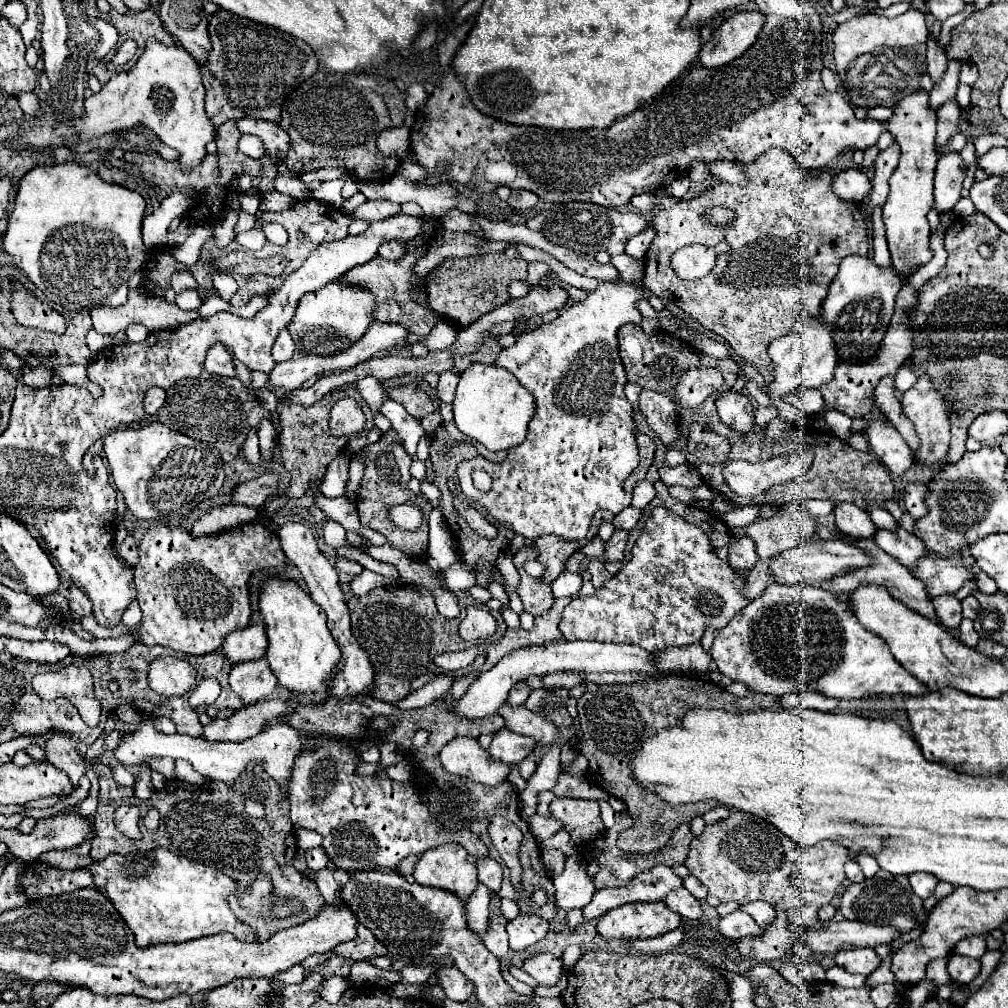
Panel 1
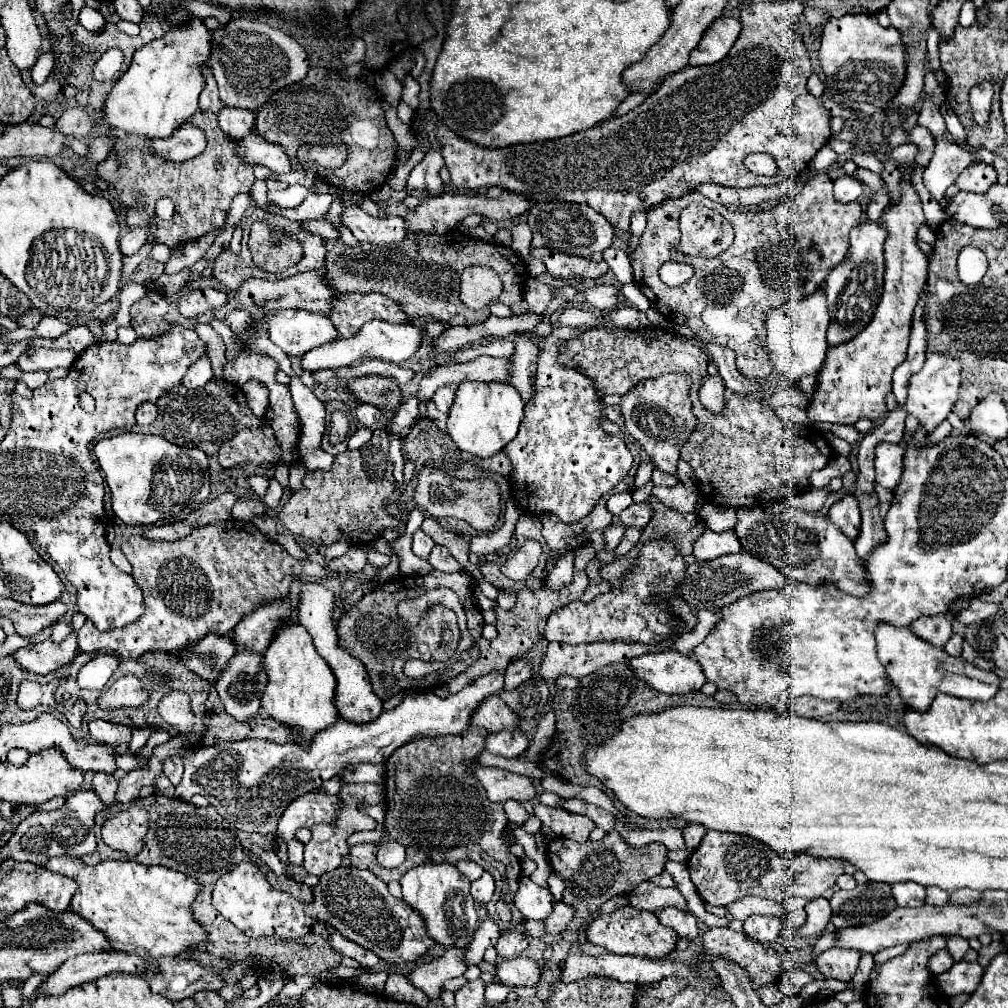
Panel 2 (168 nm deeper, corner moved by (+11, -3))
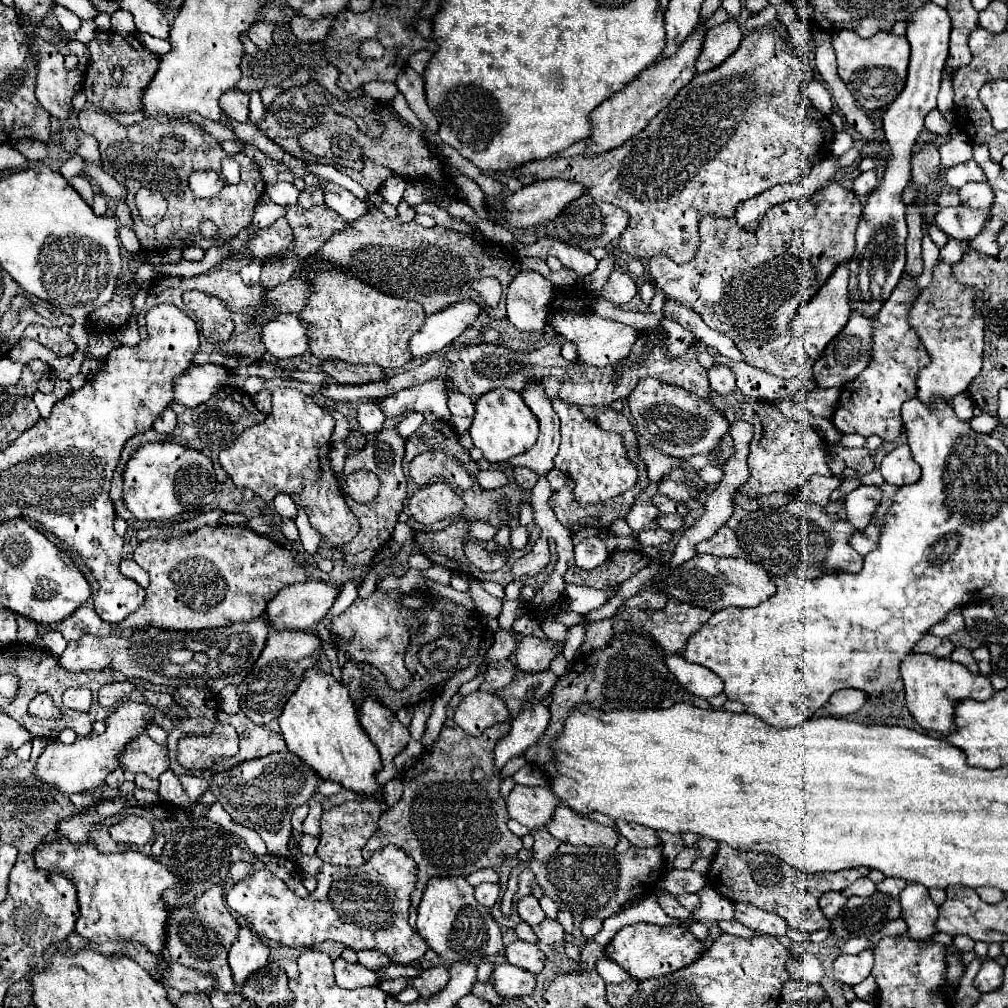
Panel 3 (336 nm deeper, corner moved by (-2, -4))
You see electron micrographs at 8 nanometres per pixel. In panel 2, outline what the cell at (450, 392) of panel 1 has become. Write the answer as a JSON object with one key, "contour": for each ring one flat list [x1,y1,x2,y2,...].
{"contour":[[444,386,444,388,440,388,436,394,434,394,434,404,436,404,436,408,440,410,440,412,448,412,450,410,450,406,454,404,454,388,452,386]]}

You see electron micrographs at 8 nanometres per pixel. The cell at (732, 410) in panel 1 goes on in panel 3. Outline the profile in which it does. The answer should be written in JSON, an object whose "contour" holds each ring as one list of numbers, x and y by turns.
{"contour":[[713,365,709,369,709,383,719,395,729,395,735,391,735,375,727,365]]}

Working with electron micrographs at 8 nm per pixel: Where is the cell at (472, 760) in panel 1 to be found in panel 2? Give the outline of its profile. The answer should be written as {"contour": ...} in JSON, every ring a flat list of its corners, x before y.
{"contour":[[480,764,474,766,474,776,486,788,490,802,504,804,510,798,518,802,526,802,536,794,536,788,528,776,512,774,500,768,486,768]]}

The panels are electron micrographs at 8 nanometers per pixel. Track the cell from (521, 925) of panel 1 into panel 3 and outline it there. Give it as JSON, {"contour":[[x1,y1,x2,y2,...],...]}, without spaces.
{"contour":[[515,941,505,949,505,955,511,965,523,967,531,973,539,973,545,967,545,955,541,953,541,949,535,943]]}

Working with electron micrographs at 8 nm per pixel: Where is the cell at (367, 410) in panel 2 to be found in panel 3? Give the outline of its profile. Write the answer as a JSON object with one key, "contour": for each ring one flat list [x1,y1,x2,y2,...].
{"contour":[[367,401,367,403,361,403,359,409,357,409,357,421,359,421,359,427,367,433,377,433,383,429,383,423,385,423,385,415,381,411,381,407,375,403,375,401]]}

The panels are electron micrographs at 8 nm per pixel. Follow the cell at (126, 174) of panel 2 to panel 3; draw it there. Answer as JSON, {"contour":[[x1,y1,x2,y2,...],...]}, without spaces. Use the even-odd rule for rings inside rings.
{"contour":[[83,109,79,111,79,123,81,129,89,135,93,135,99,141,99,151,101,151,101,161,103,169,113,175,119,183,127,187,127,205,135,209,135,193,139,187,149,187,157,189,165,195,169,209,161,223,157,225,145,225,137,209,133,211,133,221,135,221,135,235,141,243,141,249,145,253,155,253,155,251,165,251,171,247,181,247,181,245,197,245,201,249,209,249,219,243,219,239,229,241,233,239,247,223,253,219,253,211,257,201,265,193,265,183,261,175,261,167,253,163,247,155,235,155,235,161,241,165,241,181,237,185,225,185,219,195,211,199,197,199,193,191,187,185,187,179,193,171,215,171,219,173,221,159,227,157,225,149,221,143,209,135,201,125,193,123,191,119,183,119,183,123,151,123,151,119,135,123,131,127,125,127,117,123,111,115,95,109],[161,139,179,139,183,143,183,149,177,153,161,149],[211,219,213,223,219,225,219,237,217,239,205,239,199,235,199,221]]}

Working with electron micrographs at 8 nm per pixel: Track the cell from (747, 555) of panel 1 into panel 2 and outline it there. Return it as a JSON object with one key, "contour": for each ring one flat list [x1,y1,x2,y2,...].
{"contour":[[704,530,694,542,694,558,696,560,712,560,712,558,718,558,724,554,736,554,740,550,742,550,742,546,738,544,734,530,726,530,722,534]]}

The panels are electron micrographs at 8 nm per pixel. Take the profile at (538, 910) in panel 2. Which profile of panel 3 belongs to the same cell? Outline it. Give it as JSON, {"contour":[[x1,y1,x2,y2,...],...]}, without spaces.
{"contour":[[527,895,527,897,521,897,517,901,517,913,521,915,523,921,527,921,529,925,539,925,543,919,545,919,545,911,541,909,537,897,533,895]]}

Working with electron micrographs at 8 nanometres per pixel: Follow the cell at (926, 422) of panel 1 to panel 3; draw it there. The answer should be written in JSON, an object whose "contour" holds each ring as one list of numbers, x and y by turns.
{"contour":[[935,265,931,285,921,291,913,311,909,311,909,323,917,329,931,355,931,365,923,367,917,377,917,397,929,407,937,401,951,403,957,395,965,393,971,381,981,373,985,321,973,311,973,297,971,289,955,283,951,267]]}

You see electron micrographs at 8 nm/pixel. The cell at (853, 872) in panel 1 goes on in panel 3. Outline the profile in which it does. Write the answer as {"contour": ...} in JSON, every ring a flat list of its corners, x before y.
{"contour":[[861,877,861,879,857,879,857,881,849,887,849,893,851,893,851,895,861,895,861,897,873,895,873,893,875,893,875,883,869,881,867,877]]}

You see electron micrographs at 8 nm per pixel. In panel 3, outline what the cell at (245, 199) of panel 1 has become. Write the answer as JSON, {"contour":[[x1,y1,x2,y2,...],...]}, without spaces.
{"contour":[[249,259,247,265,243,265,243,269,239,271,239,275,243,277,243,281,247,285,257,283,259,281,259,275,261,275,261,261,259,259]]}

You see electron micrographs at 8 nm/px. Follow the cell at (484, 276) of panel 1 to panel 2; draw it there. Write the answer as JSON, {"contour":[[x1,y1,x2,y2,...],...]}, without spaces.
{"contour":[[458,230,446,234,422,234,408,232,402,246,374,246,372,242,360,242,360,248,352,248,342,240,328,240,324,276,336,292,378,292,396,300,410,318,434,318,448,326,482,324,490,316,490,306,482,310,470,310,459,299,460,274,468,266,488,266,502,280,502,294,496,302,512,306,522,300,522,284,528,278,526,266,512,252,512,248,496,242,478,242]]}

